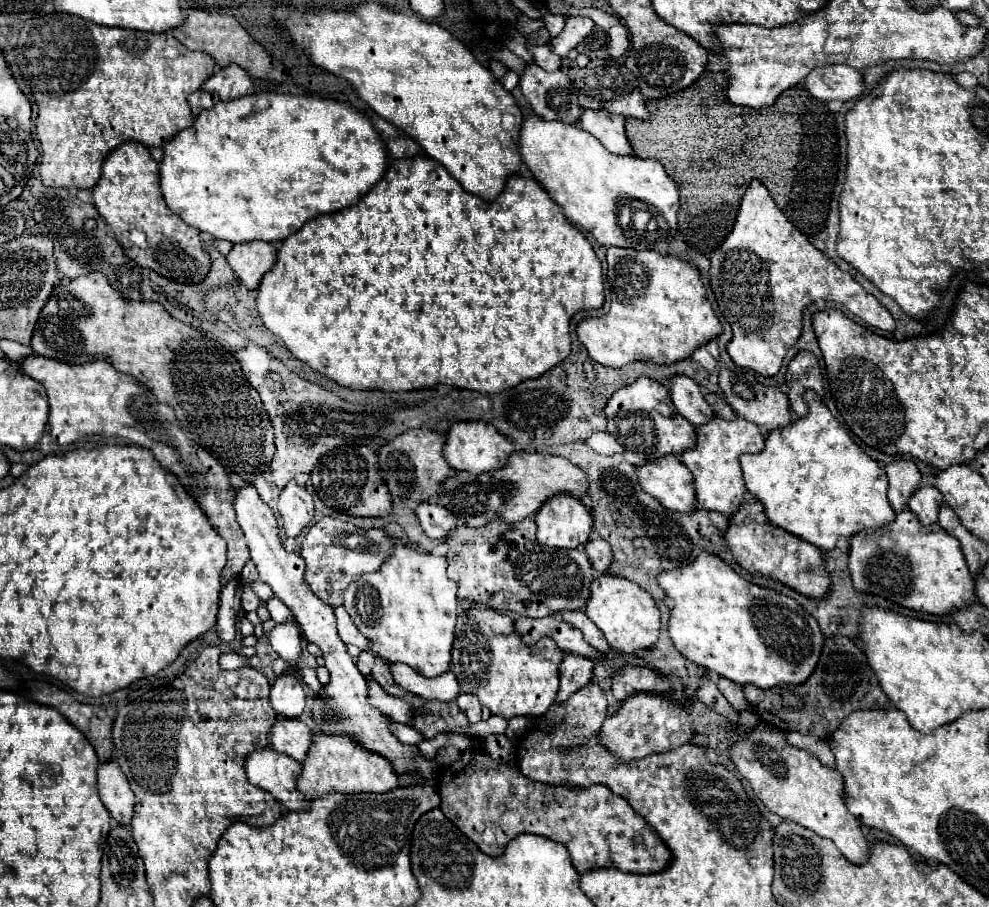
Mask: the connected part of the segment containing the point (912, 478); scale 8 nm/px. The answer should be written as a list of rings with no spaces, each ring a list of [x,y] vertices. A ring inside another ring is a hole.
[[[891,461],[885,465],[887,479],[889,479],[889,503],[895,511],[901,511],[907,507],[909,495],[919,487],[921,473],[913,461]]]

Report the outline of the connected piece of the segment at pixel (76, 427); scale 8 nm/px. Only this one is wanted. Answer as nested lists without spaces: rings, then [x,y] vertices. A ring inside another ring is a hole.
[[[29,355],[21,361],[21,369],[35,381],[43,383],[49,397],[49,433],[59,445],[75,443],[85,435],[105,435],[151,449],[161,467],[179,477],[181,485],[197,499],[205,515],[211,519],[215,531],[227,541],[229,553],[221,583],[227,583],[241,573],[243,565],[249,561],[249,549],[235,519],[231,481],[223,465],[189,437],[169,405],[157,403],[151,391],[147,395],[147,387],[133,381],[131,375],[115,371],[113,365],[103,359],[83,365],[67,365],[41,355]]]

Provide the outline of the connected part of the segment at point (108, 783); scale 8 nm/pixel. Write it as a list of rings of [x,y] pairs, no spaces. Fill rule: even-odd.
[[[115,759],[111,763],[99,763],[97,767],[97,787],[103,805],[107,807],[109,815],[121,823],[129,825],[133,817],[133,805],[135,795],[127,783],[127,777],[123,777],[123,771]]]

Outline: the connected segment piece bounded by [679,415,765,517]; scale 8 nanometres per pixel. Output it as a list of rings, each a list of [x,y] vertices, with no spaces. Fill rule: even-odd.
[[[715,415],[711,421],[703,423],[703,427],[695,427],[695,433],[697,433],[695,447],[683,451],[679,457],[681,457],[681,463],[693,473],[697,503],[709,511],[719,511],[731,517],[745,501],[743,499],[745,483],[743,483],[741,465],[739,465],[739,455],[757,453],[763,449],[765,439],[761,435],[761,429],[755,427],[755,423],[741,417],[727,421]]]

